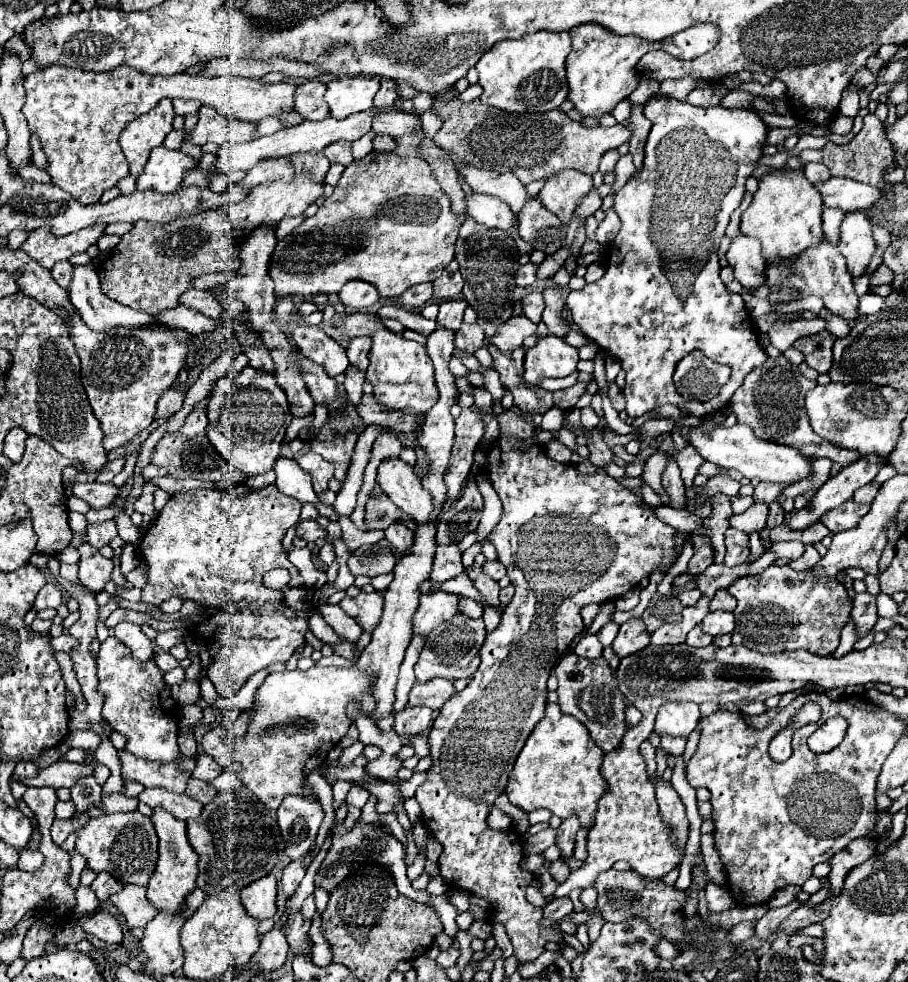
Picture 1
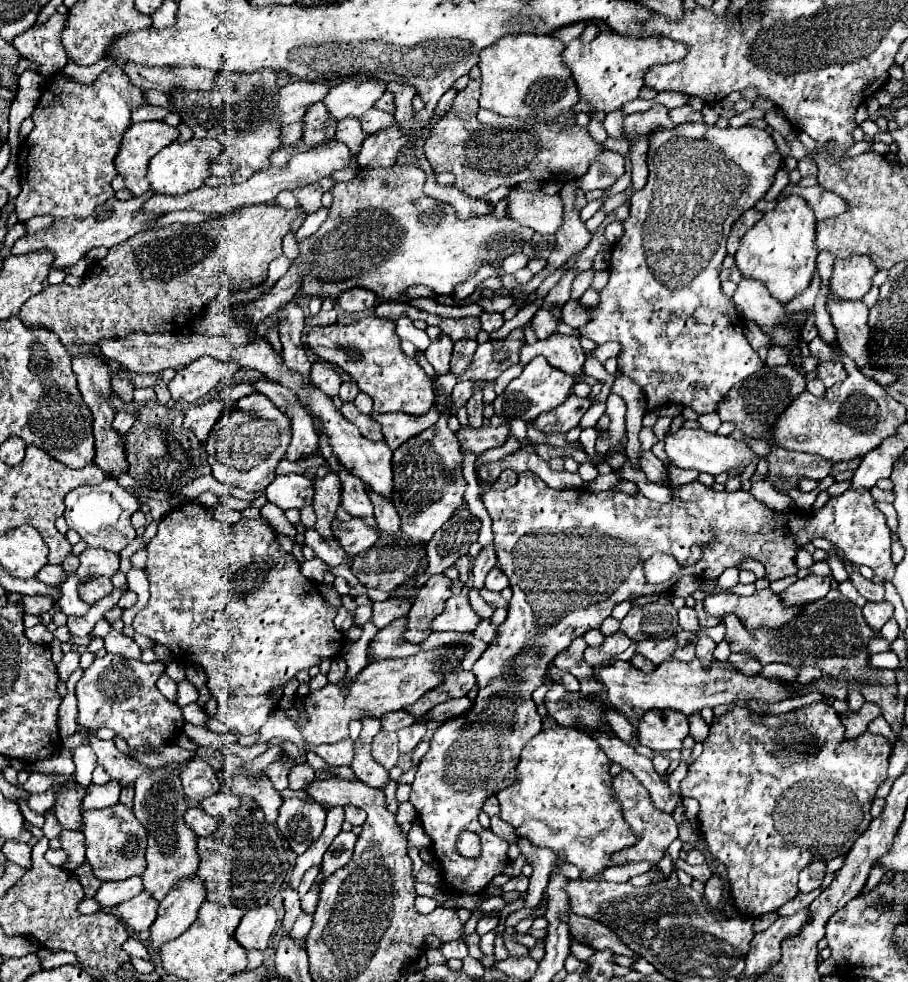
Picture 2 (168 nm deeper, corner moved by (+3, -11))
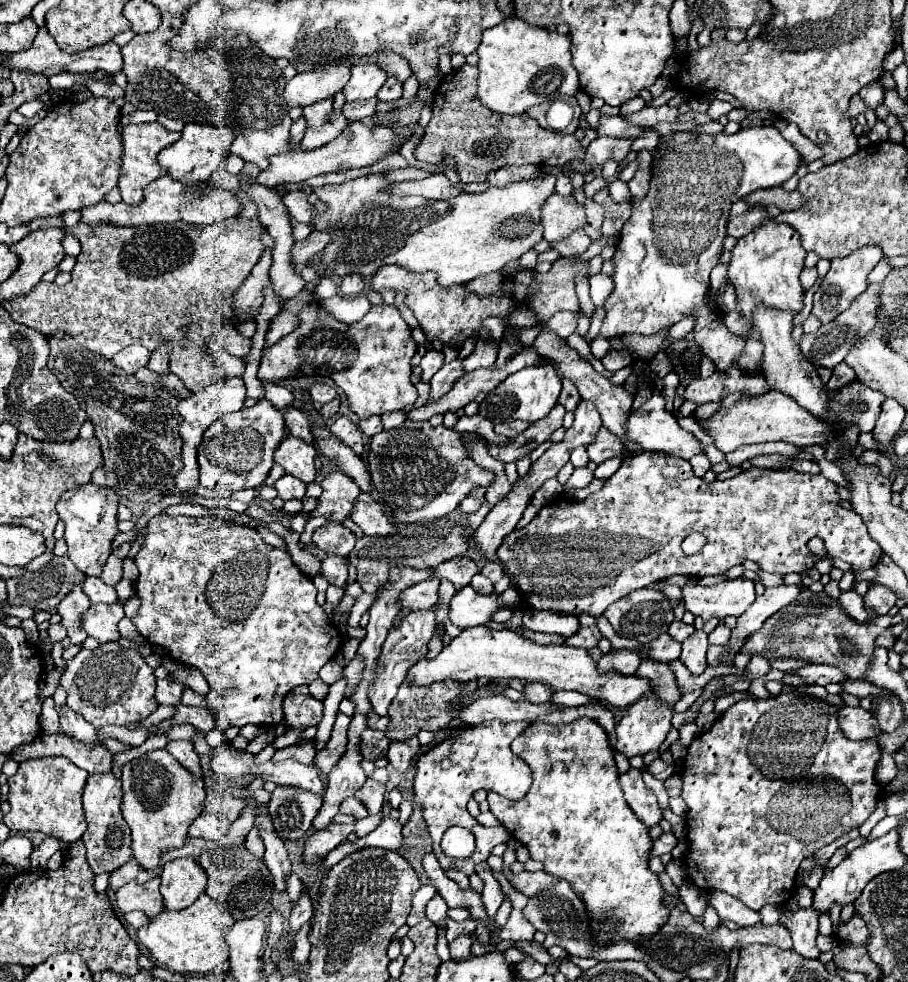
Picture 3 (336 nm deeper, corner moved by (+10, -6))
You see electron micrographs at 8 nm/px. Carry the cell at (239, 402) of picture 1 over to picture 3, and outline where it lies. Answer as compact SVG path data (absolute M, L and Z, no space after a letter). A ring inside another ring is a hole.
M266 399L256 401L252 407L244 407L236 413L236 419L242 419L238 425L230 417L216 419L202 435L198 447L198 465L200 465L200 485L216 491L240 491L256 489L268 477L274 465L274 451L278 449L284 437L284 417L282 413Z

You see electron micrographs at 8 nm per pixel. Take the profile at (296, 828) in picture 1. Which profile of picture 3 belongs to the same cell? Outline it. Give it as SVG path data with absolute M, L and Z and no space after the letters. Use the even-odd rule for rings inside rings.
M276 787L270 799L270 817L280 839L296 841L312 825L322 797L298 787Z

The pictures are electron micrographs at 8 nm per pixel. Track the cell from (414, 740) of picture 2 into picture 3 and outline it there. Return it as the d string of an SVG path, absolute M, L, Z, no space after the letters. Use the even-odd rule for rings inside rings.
M410 737L410 739L406 739L406 741L392 741L386 759L388 759L398 771L406 771L406 769L412 765L414 757L418 755L418 751L420 751L420 743L418 743L416 737Z

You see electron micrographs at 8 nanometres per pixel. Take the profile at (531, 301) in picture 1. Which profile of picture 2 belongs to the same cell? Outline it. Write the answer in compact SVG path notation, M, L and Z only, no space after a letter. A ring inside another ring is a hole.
M537 310L537 314L531 320L531 326L539 340L547 340L557 332L557 318L549 310Z

